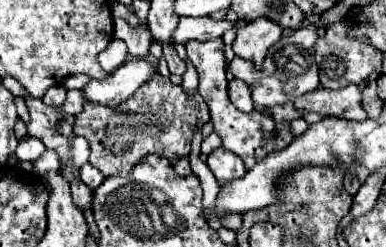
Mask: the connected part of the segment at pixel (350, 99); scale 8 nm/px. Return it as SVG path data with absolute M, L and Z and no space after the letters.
M348 85L338 91L318 87L316 91L310 91L304 97L298 97L294 101L294 105L296 105L296 109L306 109L306 111L322 113L322 115L362 121L368 115L362 109L360 99L362 99L362 93L360 93L360 87L356 87L356 85Z

